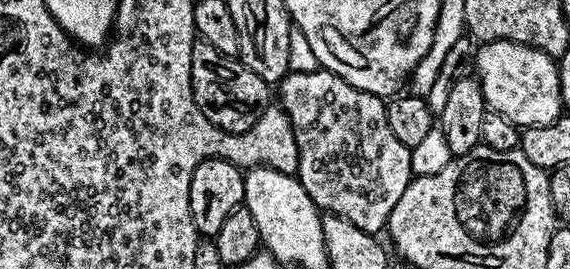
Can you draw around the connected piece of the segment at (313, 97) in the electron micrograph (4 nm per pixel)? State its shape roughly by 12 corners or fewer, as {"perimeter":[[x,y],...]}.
{"perimeter":[[323,68],[279,105],[316,209],[367,234],[414,177],[385,99]]}

